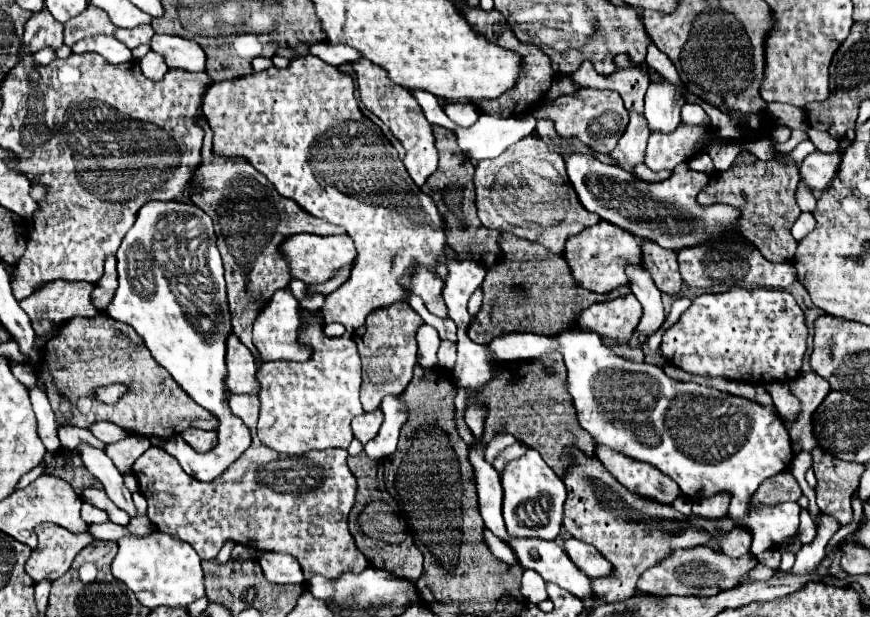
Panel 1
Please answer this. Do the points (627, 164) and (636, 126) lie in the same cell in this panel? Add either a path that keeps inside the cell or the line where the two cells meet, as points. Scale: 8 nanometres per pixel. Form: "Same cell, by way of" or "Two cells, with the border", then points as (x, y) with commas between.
Same cell, by way of (630, 145)

